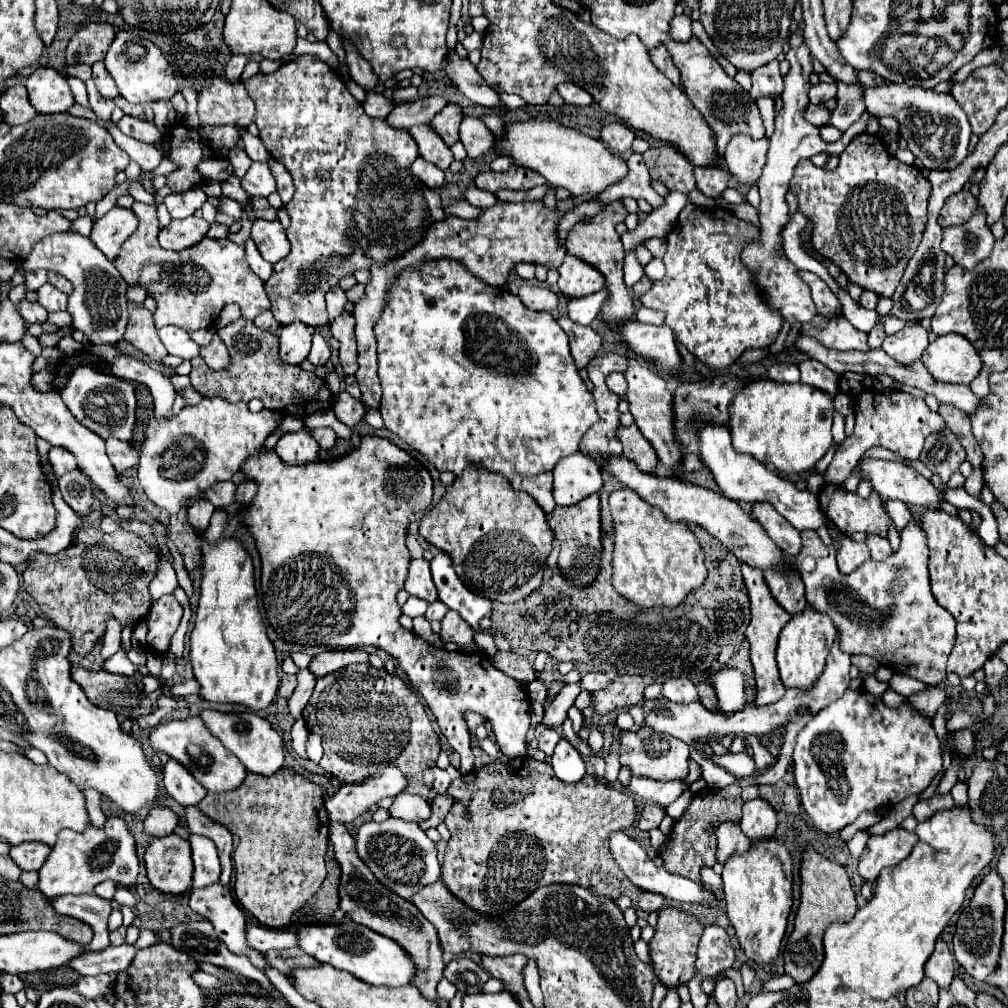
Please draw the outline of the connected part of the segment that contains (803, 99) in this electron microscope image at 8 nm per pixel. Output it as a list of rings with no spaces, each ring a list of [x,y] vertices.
[[[805,45],[797,47],[797,49],[789,49],[785,53],[785,59],[791,63],[791,71],[785,75],[785,91],[783,91],[783,109],[781,113],[775,117],[775,133],[769,141],[769,151],[767,151],[767,163],[763,167],[763,175],[759,179],[759,193],[761,193],[761,205],[759,205],[759,237],[751,243],[745,245],[743,253],[741,253],[741,261],[743,265],[753,273],[755,285],[759,287],[759,293],[763,295],[763,301],[775,309],[785,321],[789,321],[789,325],[795,323],[805,323],[811,321],[817,315],[815,303],[811,301],[811,291],[809,285],[799,277],[799,269],[787,259],[785,251],[783,251],[783,237],[781,231],[783,227],[789,223],[789,207],[785,201],[785,195],[789,191],[789,183],[793,177],[793,171],[797,167],[797,163],[801,159],[811,159],[817,153],[829,153],[829,155],[839,155],[845,145],[857,137],[859,133],[865,133],[865,125],[867,119],[871,117],[869,113],[865,113],[857,125],[851,125],[843,137],[835,143],[825,143],[819,137],[819,129],[809,125],[803,117],[803,109],[809,105],[807,101],[807,91],[811,87],[809,83],[809,75],[813,73],[811,67],[811,53]]]

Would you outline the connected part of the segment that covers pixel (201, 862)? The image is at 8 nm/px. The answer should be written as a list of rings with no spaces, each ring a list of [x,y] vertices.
[[[191,835],[189,843],[193,849],[193,863],[195,863],[193,887],[209,887],[217,883],[221,869],[219,869],[219,857],[217,857],[215,843],[201,835]]]

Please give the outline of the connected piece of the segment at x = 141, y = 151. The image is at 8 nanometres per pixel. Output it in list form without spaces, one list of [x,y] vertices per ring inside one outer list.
[[[111,121],[111,123],[105,123],[105,129],[109,131],[111,139],[113,139],[123,151],[127,151],[127,155],[131,157],[131,161],[135,161],[135,163],[141,167],[143,173],[151,173],[151,171],[161,163],[163,155],[155,149],[155,145],[151,145],[151,143],[139,143],[139,141],[131,139],[131,137],[123,135],[113,121]]]

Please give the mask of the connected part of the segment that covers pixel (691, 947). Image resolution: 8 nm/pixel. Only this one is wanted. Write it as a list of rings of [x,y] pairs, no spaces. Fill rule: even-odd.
[[[673,907],[659,911],[655,935],[649,941],[649,955],[651,955],[649,965],[653,967],[657,981],[663,983],[667,989],[685,985],[695,975],[695,949],[697,949],[701,931],[703,931],[703,925],[693,915],[687,915],[683,911],[673,909]]]

